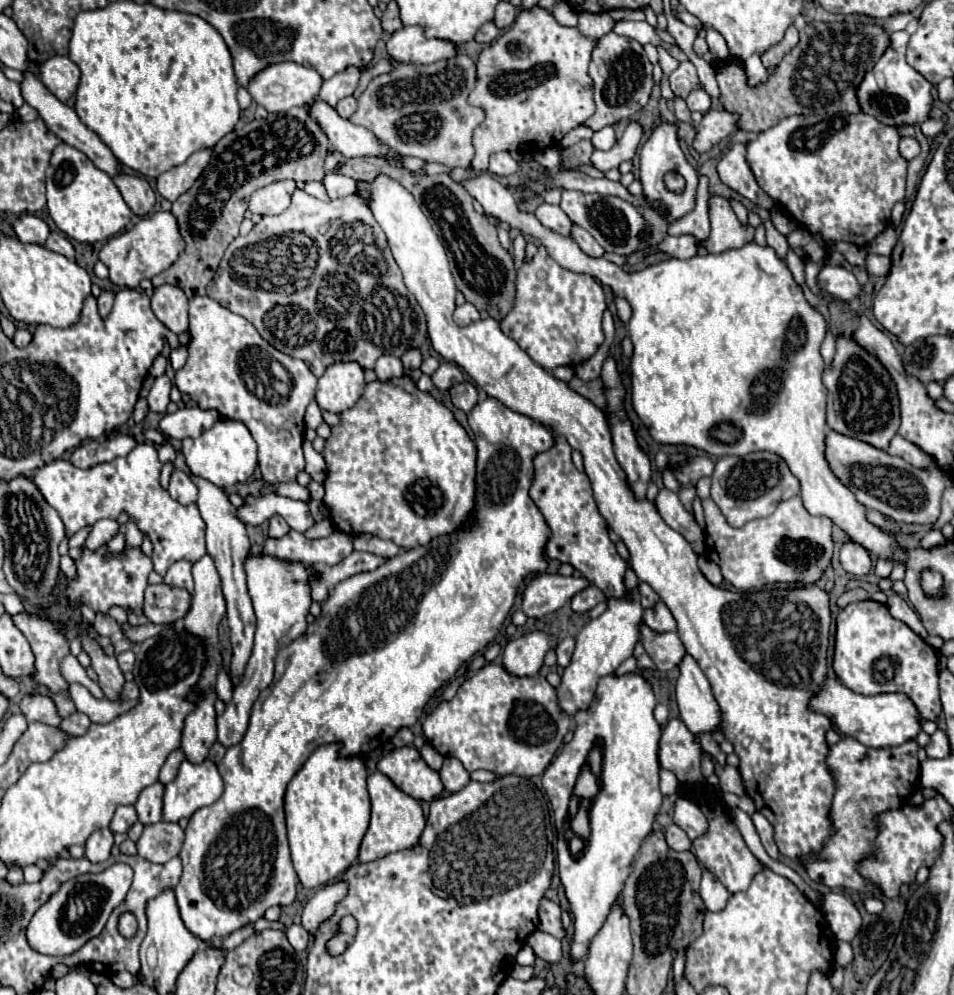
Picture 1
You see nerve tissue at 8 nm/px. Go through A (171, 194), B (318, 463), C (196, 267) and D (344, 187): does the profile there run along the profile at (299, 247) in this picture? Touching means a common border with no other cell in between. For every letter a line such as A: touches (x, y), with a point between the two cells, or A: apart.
A: apart
B: apart
C: touches (216, 269)
D: touches (341, 196)

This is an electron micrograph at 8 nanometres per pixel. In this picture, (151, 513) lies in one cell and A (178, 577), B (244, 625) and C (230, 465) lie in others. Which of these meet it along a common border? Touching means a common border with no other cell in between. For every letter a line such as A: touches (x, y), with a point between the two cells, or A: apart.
A: touches (176, 561)
B: touches (205, 526)
C: apart

